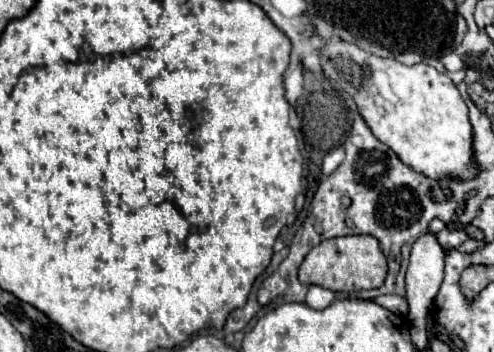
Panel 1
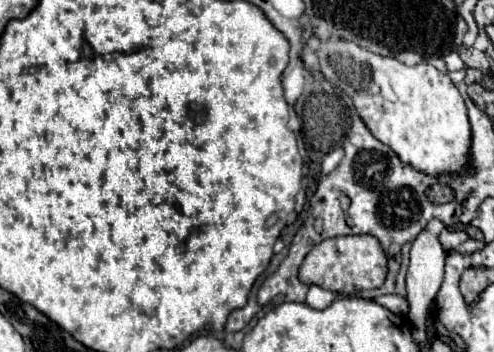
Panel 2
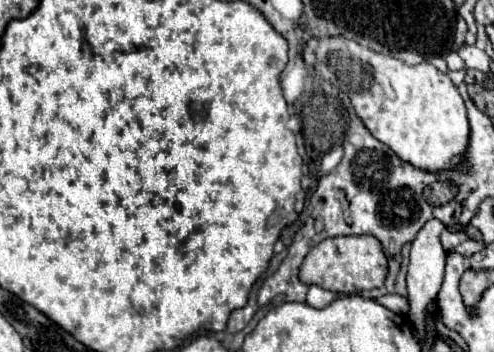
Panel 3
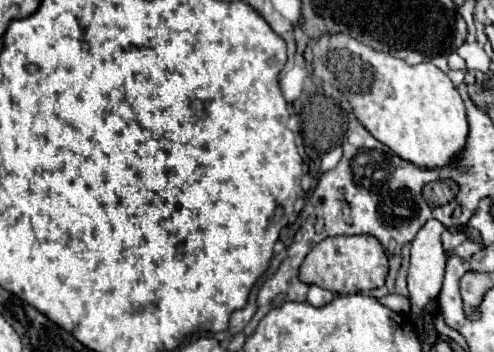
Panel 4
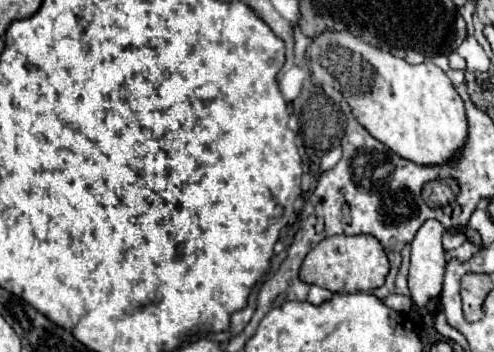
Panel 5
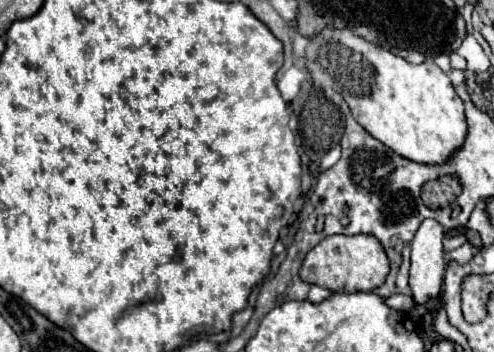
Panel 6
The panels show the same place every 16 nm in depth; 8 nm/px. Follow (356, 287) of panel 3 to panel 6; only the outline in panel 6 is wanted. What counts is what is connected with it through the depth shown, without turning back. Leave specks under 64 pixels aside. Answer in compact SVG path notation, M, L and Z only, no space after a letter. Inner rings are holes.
M336 234L326 236L318 246L314 246L308 256L304 258L300 278L308 284L318 284L322 288L328 288L330 292L368 292L384 284L384 278L388 276L390 260L382 248L382 244L372 234Z

